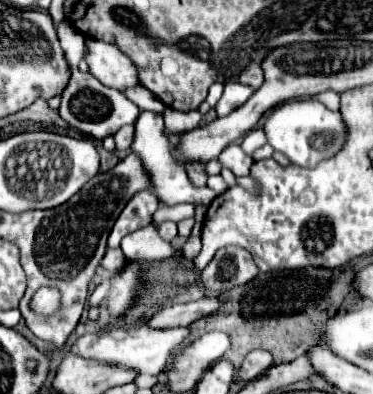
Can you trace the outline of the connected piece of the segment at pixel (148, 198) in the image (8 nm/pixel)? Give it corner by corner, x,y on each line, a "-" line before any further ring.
151,189
137,191
137,195
133,195
133,199
129,199
129,203
121,211
119,219
115,221
113,231
109,235
109,247
119,247
121,239
127,233
133,233
141,227
147,227
151,223
153,213
157,211
157,207
159,207
159,201

